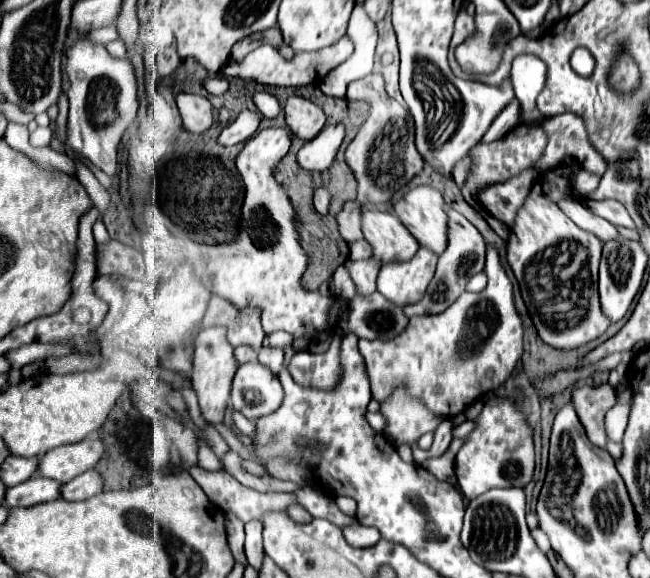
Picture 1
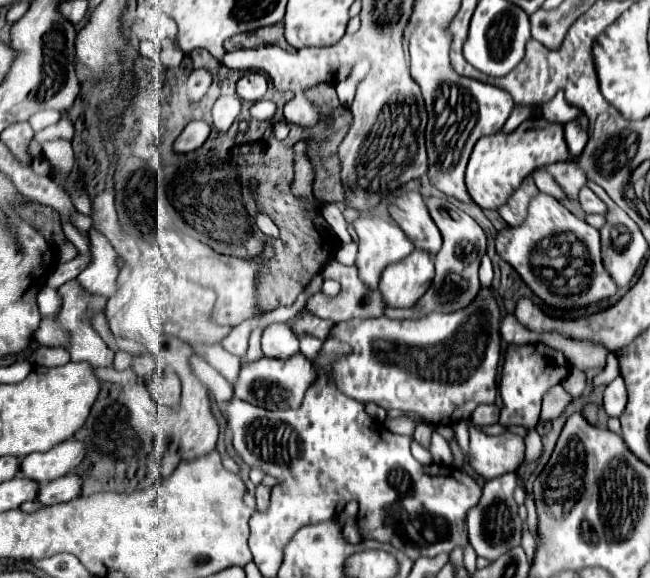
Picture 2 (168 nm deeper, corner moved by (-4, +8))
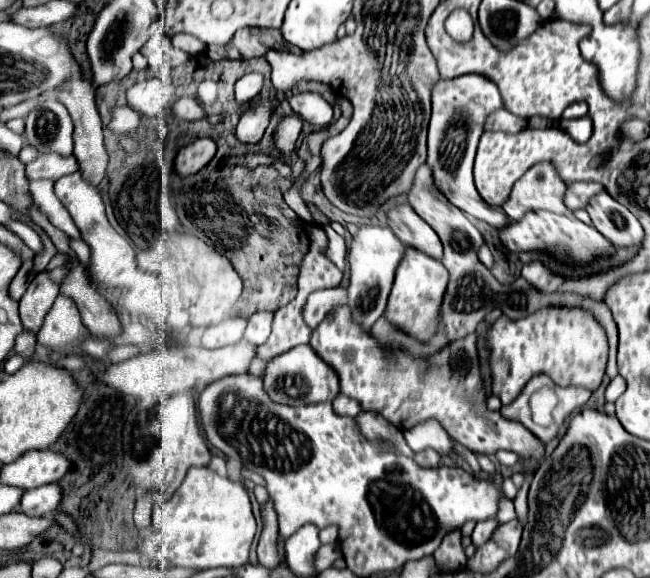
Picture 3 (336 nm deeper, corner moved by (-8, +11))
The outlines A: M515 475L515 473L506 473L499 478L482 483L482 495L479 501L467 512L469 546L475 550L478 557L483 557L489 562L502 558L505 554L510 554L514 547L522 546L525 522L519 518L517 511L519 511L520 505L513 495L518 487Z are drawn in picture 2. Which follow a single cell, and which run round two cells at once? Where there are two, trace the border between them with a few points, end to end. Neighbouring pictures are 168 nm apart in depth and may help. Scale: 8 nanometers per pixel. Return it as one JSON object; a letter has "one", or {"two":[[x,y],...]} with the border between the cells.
{"A":"one"}

